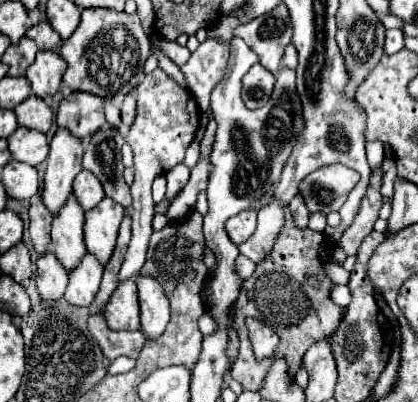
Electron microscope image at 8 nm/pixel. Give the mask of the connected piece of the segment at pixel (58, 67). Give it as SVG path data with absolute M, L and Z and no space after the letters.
M40 50L36 54L36 60L26 72L26 78L32 84L32 92L40 98L50 98L58 92L62 76L66 72L64 58L52 50Z

